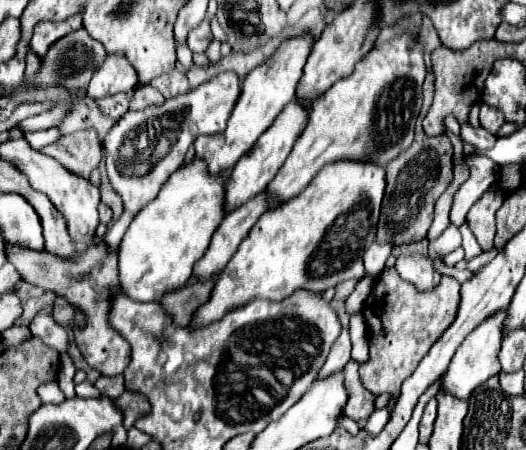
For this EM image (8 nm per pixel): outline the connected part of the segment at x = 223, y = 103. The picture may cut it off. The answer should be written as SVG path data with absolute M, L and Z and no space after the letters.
M222 72L218 76L214 76L212 80L204 82L202 86L194 88L188 94L176 96L166 100L162 106L150 106L144 112L126 112L106 134L104 138L104 150L106 150L106 172L108 172L108 180L112 184L112 188L120 194L122 202L124 202L124 212L118 218L118 222L114 222L104 238L104 242L108 244L110 250L116 250L124 232L128 230L130 222L134 220L134 216L144 208L144 204L148 204L148 200L152 200L158 190L162 188L162 184L168 180L168 176L178 170L184 164L184 154L188 152L190 144L202 136L202 134L218 134L226 128L226 122L240 98L240 90L242 90L242 82L234 72Z

